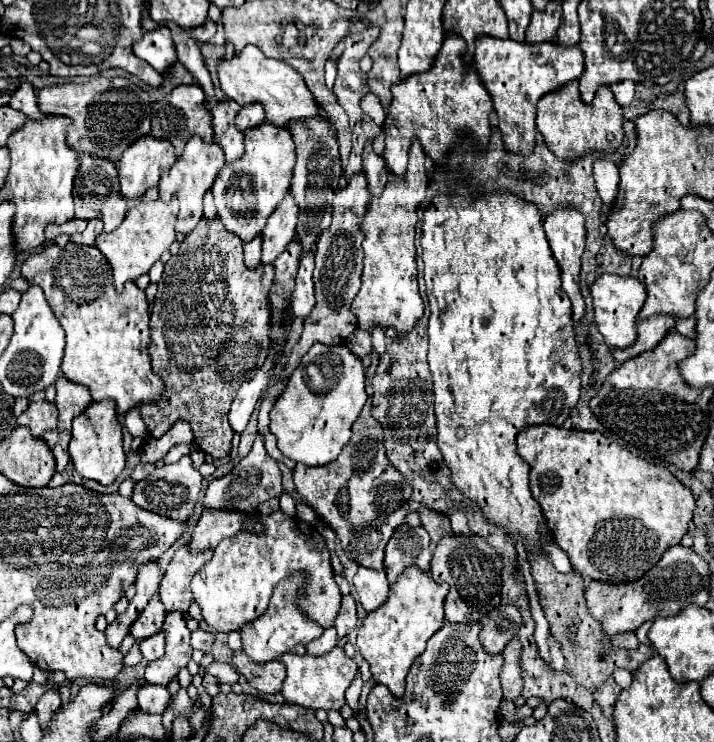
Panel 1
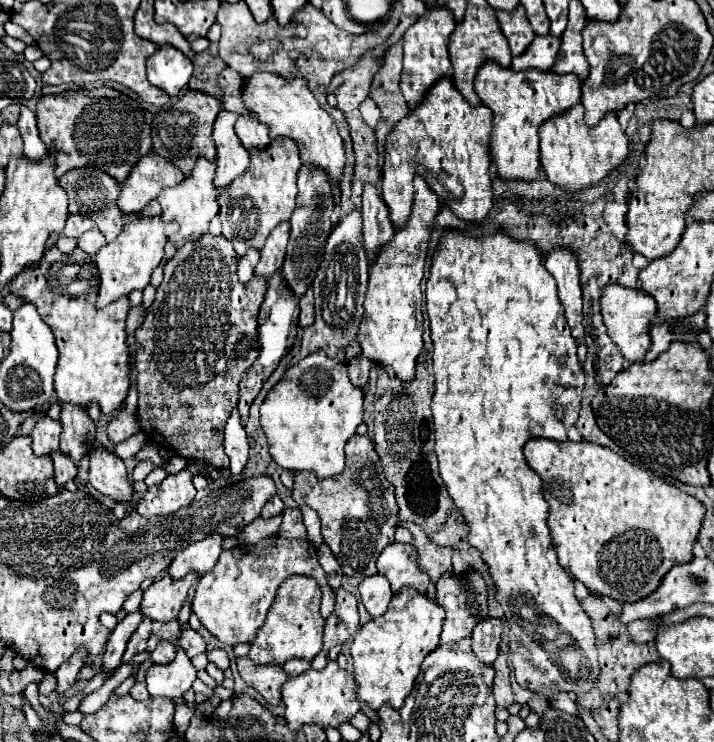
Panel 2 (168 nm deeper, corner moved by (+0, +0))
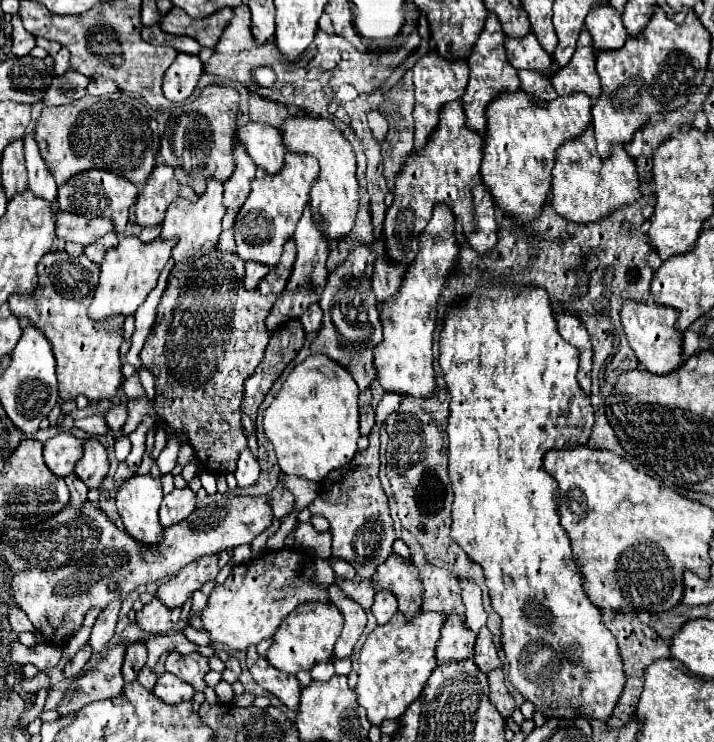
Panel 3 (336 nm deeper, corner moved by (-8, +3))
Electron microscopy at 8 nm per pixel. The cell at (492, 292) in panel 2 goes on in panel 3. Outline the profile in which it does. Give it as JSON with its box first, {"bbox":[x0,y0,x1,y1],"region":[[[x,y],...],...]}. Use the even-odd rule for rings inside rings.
{"bbox":[441,281,625,721],"region":[[[493,281],[493,285],[481,289],[475,289],[475,297],[469,301],[463,301],[457,307],[451,307],[445,317],[445,327],[441,333],[441,369],[445,373],[445,381],[451,393],[451,417],[449,417],[449,477],[453,483],[453,541],[467,553],[473,563],[483,567],[485,583],[489,589],[491,605],[501,617],[501,647],[509,661],[509,681],[511,685],[535,705],[535,711],[543,713],[547,719],[599,719],[607,721],[625,689],[625,673],[623,673],[623,661],[617,647],[617,641],[613,633],[601,623],[601,611],[589,601],[585,589],[583,589],[583,577],[579,573],[579,567],[573,567],[573,555],[571,555],[571,543],[565,533],[565,529],[559,523],[557,513],[557,481],[543,471],[543,455],[551,449],[571,449],[585,445],[591,435],[593,427],[593,407],[589,397],[581,391],[577,383],[577,349],[573,349],[563,337],[557,333],[557,323],[551,313],[549,295],[545,289],[513,289],[513,285],[501,285],[501,281]]]}

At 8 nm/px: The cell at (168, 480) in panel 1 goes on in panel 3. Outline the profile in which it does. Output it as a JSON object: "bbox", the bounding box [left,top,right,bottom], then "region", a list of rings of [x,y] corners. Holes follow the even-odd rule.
{"bbox":[159,489,195,527],"region":[[[173,489],[169,495],[163,497],[161,509],[159,509],[159,519],[163,527],[175,525],[183,519],[187,519],[195,509],[195,495],[193,491],[187,489]]]}

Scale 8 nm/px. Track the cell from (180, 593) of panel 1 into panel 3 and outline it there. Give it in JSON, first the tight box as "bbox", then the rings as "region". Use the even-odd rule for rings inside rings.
{"bbox":[137,599,181,635],"region":[[[159,599],[143,605],[143,609],[137,613],[137,625],[147,633],[161,633],[165,635],[169,629],[173,629],[179,623],[181,609],[167,609]]]}

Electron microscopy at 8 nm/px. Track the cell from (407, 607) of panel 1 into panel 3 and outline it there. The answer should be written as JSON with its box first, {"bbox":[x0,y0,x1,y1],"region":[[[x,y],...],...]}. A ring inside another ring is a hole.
{"bbox":[355,611,445,725],"region":[[[419,611],[411,621],[397,613],[389,623],[375,627],[375,631],[367,635],[359,657],[359,683],[355,693],[359,695],[359,705],[365,707],[371,725],[381,725],[385,719],[399,719],[421,695],[429,675],[437,667],[435,645],[443,623],[445,617],[439,613]]]}

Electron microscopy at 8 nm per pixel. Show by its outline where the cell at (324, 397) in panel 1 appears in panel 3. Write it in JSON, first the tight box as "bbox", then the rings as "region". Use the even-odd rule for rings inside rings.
{"bbox":[263,355,359,481],"region":[[[309,355],[285,379],[281,391],[263,411],[263,429],[273,443],[279,467],[285,475],[323,481],[331,471],[347,465],[355,451],[359,433],[357,383],[325,355]]]}

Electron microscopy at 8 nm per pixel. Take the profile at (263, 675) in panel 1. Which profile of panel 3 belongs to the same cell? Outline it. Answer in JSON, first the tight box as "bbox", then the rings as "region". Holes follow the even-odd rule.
{"bbox":[247,647,301,711],"region":[[[255,647],[247,649],[247,667],[253,675],[253,679],[269,693],[279,697],[291,711],[299,709],[299,695],[301,695],[301,685],[295,675],[279,673],[279,669],[273,669],[265,657],[257,655]]]}

